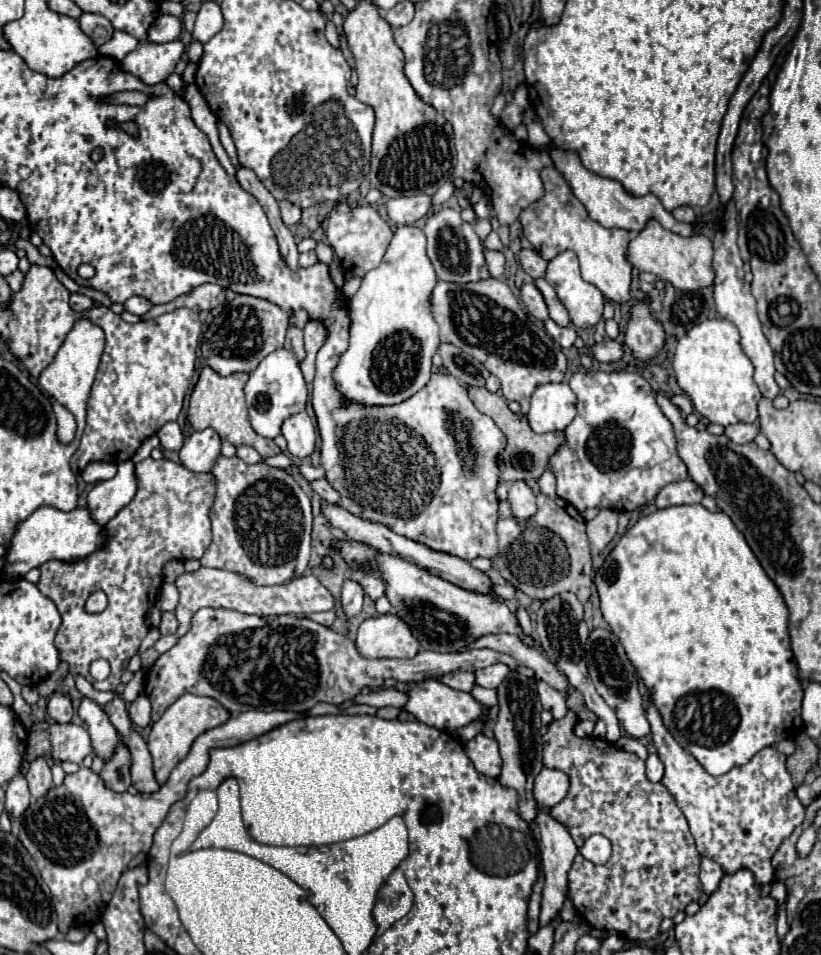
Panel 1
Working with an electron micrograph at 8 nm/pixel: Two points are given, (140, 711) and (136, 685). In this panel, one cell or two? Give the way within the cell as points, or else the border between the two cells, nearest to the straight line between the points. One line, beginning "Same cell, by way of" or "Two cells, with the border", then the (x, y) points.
Two cells, with the border (127, 705), (133, 703), (133, 701), (135, 701), (135, 699), (137, 699), (137, 697), (139, 697), (139, 695), (142, 692), (144, 692)

